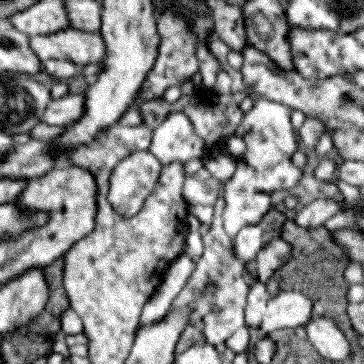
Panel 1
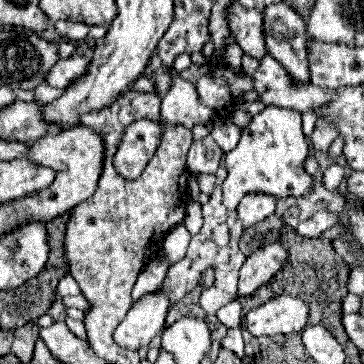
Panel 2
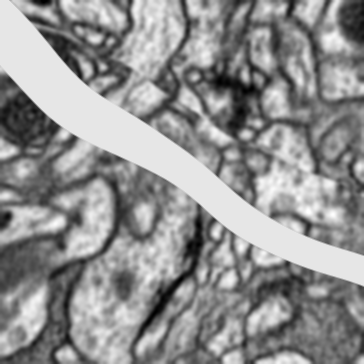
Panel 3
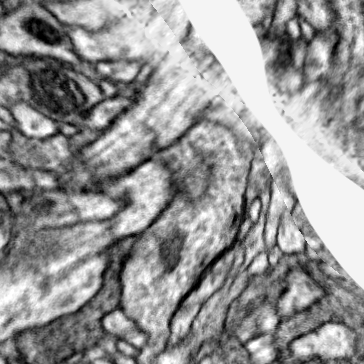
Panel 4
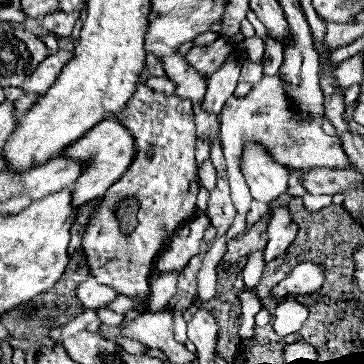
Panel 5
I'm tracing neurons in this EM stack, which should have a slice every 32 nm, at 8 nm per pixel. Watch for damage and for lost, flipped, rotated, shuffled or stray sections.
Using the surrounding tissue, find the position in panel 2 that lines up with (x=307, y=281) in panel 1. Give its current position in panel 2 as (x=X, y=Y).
(x=308, y=288)

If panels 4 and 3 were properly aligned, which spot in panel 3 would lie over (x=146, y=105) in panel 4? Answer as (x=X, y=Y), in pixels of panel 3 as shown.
(x=130, y=82)

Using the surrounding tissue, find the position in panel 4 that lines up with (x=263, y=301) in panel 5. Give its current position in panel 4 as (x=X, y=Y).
(x=278, y=355)

